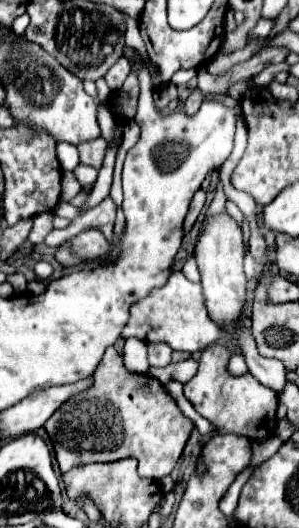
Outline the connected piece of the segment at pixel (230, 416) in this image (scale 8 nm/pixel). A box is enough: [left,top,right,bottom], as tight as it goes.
[185,345,277,439]

